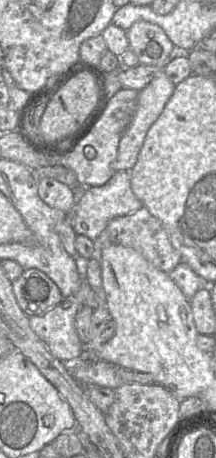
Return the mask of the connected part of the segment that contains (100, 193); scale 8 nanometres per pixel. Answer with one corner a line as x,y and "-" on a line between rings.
119,170
103,185
89,187
75,204
73,229
77,234
94,240
112,219
136,212
143,206
131,188
130,170

